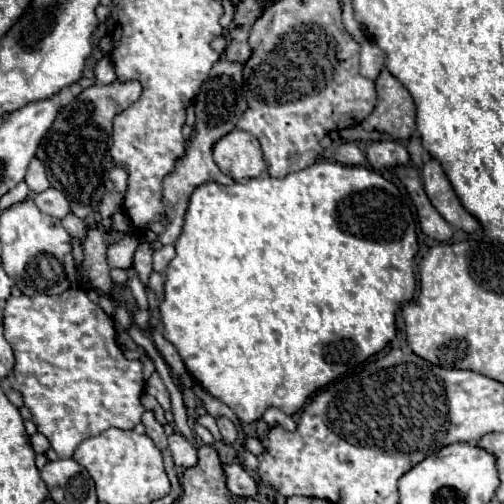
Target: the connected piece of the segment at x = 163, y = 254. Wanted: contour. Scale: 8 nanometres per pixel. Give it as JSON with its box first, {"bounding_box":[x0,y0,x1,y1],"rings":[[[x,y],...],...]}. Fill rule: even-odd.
{"bounding_box":[152,246,174,274],"rings":[[[164,246],[164,248],[156,250],[156,252],[154,252],[154,262],[152,262],[154,272],[164,274],[164,270],[166,270],[166,266],[168,266],[168,262],[170,262],[172,258],[174,258],[174,246]]]}

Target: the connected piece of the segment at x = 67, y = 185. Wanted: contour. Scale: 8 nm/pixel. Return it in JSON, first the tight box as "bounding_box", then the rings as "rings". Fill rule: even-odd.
{"bounding_box":[36,80,142,218],"rings":[[[116,80],[112,84],[94,84],[84,92],[80,92],[68,106],[64,106],[58,112],[52,128],[42,138],[40,152],[36,156],[44,162],[46,176],[52,188],[60,190],[70,202],[74,216],[86,218],[94,210],[94,204],[102,200],[106,192],[108,172],[112,168],[110,162],[112,120],[118,112],[134,104],[140,94],[142,86],[138,80],[128,80],[128,82]]]}

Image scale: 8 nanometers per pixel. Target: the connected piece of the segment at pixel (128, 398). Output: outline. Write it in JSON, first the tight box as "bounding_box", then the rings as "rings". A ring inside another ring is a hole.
{"bounding_box":[4,288,144,458],"rings":[[[68,288],[56,296],[10,296],[4,308],[4,338],[14,350],[16,366],[8,376],[10,386],[22,394],[24,406],[32,414],[32,422],[38,432],[50,440],[50,446],[58,458],[72,458],[76,446],[106,428],[132,430],[144,412],[140,396],[144,390],[142,364],[138,360],[126,360],[116,344],[116,330],[110,316],[90,302],[86,290]]]}

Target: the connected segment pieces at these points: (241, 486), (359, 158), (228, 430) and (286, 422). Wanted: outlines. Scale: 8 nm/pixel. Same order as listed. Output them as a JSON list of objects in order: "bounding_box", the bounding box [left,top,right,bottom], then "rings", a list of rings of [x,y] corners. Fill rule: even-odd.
[{"bounding_box":[222,464,256,496],"rings":[[[222,464],[224,476],[226,476],[226,488],[232,494],[238,496],[254,496],[256,494],[256,482],[250,472],[244,470],[240,464]]]},{"bounding_box":[334,142,366,166],"rings":[[[344,142],[338,146],[334,158],[340,162],[340,164],[346,164],[346,166],[356,166],[356,164],[362,164],[366,160],[364,152],[360,150],[358,144],[352,144],[352,142]]]},{"bounding_box":[216,416,238,444],"rings":[[[218,416],[216,422],[218,422],[218,428],[220,428],[220,434],[222,434],[224,442],[226,442],[226,444],[234,444],[236,438],[238,438],[238,430],[236,430],[234,422],[228,420],[226,416]]]},{"bounding_box":[262,408,296,430],"rings":[[[268,408],[268,410],[264,412],[262,420],[264,420],[268,426],[282,426],[282,428],[286,428],[286,430],[294,430],[294,426],[296,426],[296,420],[294,420],[292,416],[288,416],[288,414],[284,414],[284,412],[278,410],[278,408]]]}]

